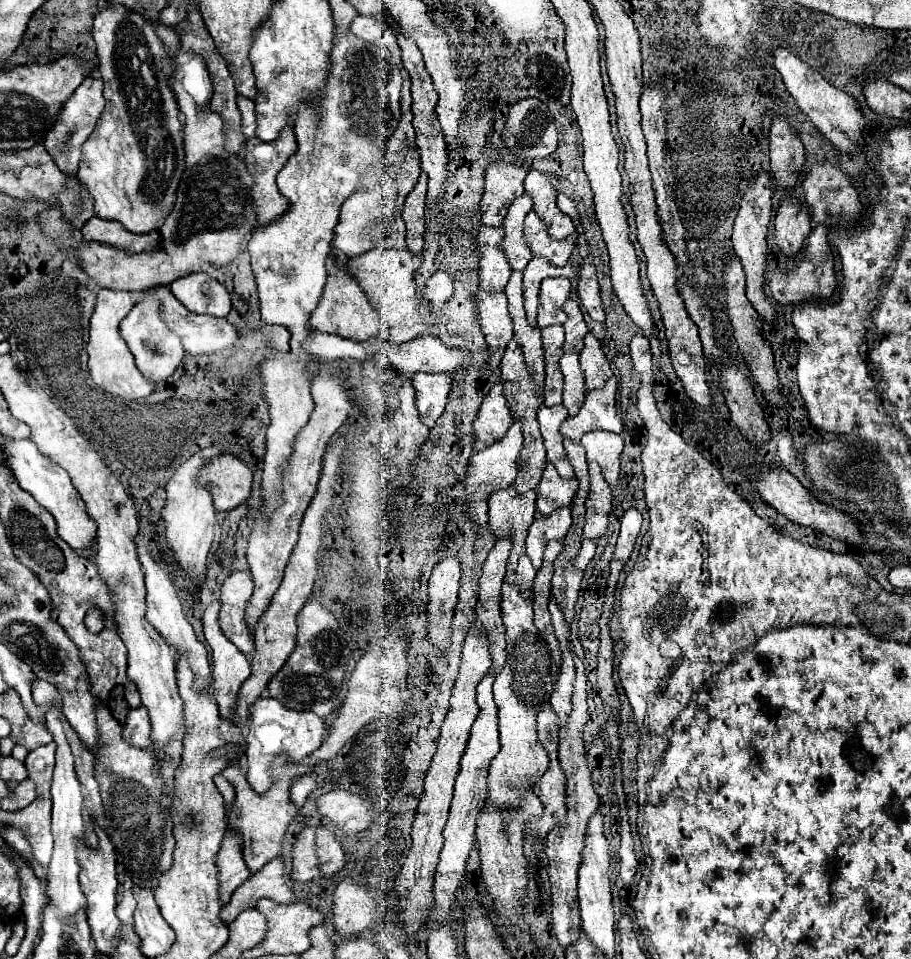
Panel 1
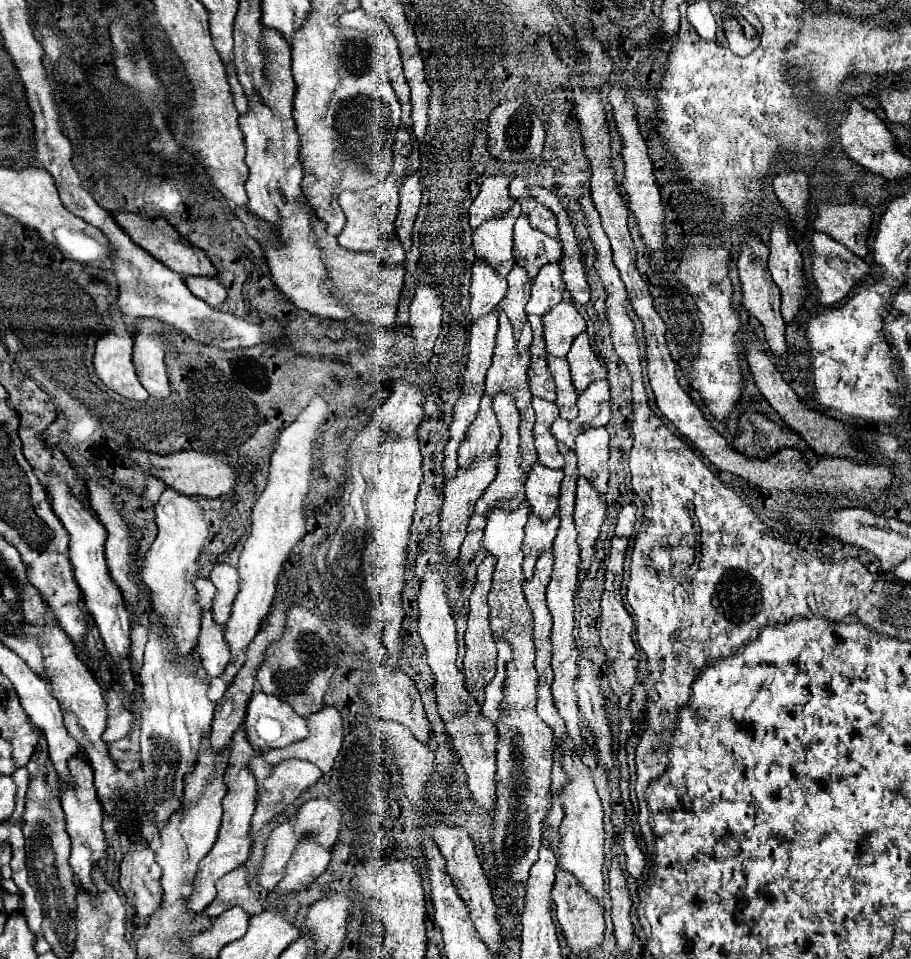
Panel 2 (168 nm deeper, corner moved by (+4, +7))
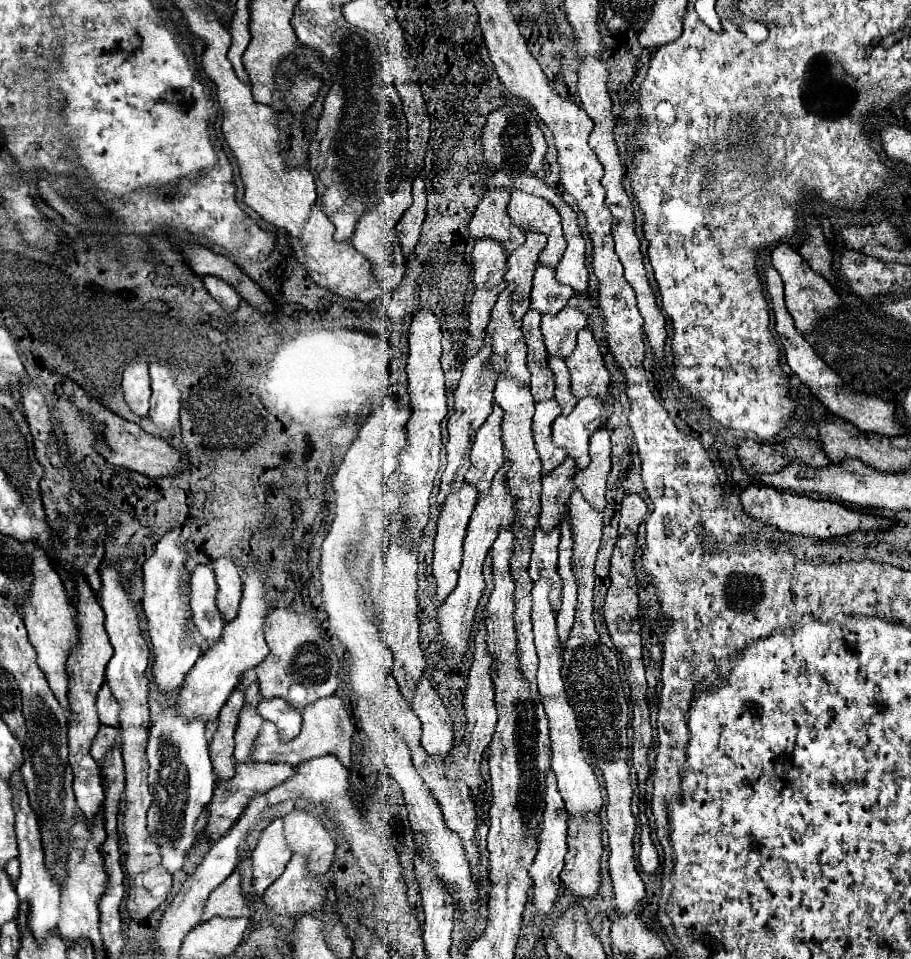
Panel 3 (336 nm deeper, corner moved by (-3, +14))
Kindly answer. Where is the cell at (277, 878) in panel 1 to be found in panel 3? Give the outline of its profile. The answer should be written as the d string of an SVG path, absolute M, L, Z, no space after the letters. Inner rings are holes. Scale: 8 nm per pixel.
M234 870L226 882L222 882L222 886L218 886L206 902L204 908L204 916L202 920L210 920L214 916L246 916L250 918L250 902L244 896L242 890L242 876L238 870Z

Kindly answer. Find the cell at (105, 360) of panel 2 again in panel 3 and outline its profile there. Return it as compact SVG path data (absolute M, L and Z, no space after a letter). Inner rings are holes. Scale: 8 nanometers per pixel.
M130 362L122 374L122 390L132 412L146 416L150 410L150 378L146 362Z

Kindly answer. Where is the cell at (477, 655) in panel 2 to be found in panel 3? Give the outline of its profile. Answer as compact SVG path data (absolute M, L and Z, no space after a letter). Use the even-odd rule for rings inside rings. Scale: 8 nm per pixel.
M484 618L478 624L476 636L474 636L474 660L468 672L468 680L466 680L466 691L464 694L464 708L467 716L466 736L464 742L454 748L448 754L450 760L450 776L458 776L458 780L466 780L466 784L472 790L472 796L478 794L482 776L480 776L480 760L484 756L484 750L490 746L492 742L492 734L498 721L496 706L494 706L494 680L492 680L492 656L486 648L486 624Z

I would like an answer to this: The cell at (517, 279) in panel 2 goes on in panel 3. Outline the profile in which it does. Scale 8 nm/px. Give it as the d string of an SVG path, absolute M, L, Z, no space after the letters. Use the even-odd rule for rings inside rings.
M510 282L508 288L498 296L492 308L490 324L486 328L486 332L494 336L494 374L510 372L510 376L516 380L530 384L530 370L526 364L528 348L524 342L522 320L516 320L510 310L512 292L514 284Z

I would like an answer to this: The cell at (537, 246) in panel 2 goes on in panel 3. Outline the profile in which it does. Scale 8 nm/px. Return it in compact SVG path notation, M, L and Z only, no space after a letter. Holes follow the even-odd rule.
M534 230L524 232L526 242L516 248L510 256L510 272L506 272L506 282L514 282L514 304L512 312L516 320L522 320L530 308L530 292L532 292L532 276L538 264L538 256L546 246L546 236Z

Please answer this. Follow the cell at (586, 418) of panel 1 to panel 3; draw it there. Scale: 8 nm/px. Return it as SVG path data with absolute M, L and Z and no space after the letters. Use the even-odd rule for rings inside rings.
M606 394L606 400L586 396L568 416L558 416L552 424L552 440L566 450L578 464L578 470L588 464L588 438L602 428L614 412L614 400Z

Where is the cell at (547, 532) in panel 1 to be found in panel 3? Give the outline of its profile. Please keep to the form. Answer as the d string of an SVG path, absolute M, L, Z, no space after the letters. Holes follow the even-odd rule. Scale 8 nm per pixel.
M536 526L534 540L532 540L532 560L528 574L536 582L538 576L550 576L550 582L554 584L552 590L552 606L554 612L558 612L558 600L560 600L560 576L556 572L556 558L558 558L558 542L560 542L560 526L556 526L550 532L544 532L540 526Z

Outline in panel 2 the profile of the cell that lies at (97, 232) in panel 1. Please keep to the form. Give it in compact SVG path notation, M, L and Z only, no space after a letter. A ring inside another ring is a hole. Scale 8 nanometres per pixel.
M113 213L115 221L125 229L125 233L147 253L151 253L155 259L165 263L171 271L189 277L189 275L207 275L207 277L217 277L219 273L215 271L215 265L209 261L209 257L195 245L191 245L187 239L183 239L165 219L143 219L133 213Z

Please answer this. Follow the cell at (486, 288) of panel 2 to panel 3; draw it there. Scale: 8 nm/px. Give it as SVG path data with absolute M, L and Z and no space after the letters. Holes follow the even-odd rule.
M506 282L490 288L490 290L480 288L474 292L474 298L470 304L470 326L468 326L468 338L466 338L466 352L464 352L466 358L474 356L478 352L478 348L482 348L482 340L486 336L484 330L490 322L490 312L498 300L498 294L504 288L506 288Z

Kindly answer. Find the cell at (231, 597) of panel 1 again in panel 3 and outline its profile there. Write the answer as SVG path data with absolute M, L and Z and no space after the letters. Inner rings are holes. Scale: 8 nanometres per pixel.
M218 558L212 562L212 570L216 574L218 584L218 610L222 612L224 620L230 622L238 614L238 602L242 596L242 580L238 574L238 568L230 558Z

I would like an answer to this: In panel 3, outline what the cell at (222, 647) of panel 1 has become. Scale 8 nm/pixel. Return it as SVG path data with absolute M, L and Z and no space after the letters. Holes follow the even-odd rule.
M198 564L190 576L190 608L192 620L204 640L218 642L226 622L216 606L216 580L208 564Z

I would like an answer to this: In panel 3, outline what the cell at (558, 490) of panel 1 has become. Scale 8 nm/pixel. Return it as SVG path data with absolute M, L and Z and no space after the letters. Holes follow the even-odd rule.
M566 456L566 460L554 468L550 474L542 476L542 494L540 494L540 502L542 502L542 512L540 512L540 526L542 530L552 530L560 524L562 516L564 516L564 504L570 498L574 484L568 480L570 472L574 470L574 460L570 460L570 456Z

